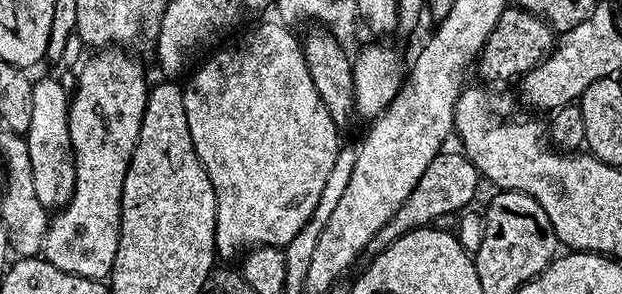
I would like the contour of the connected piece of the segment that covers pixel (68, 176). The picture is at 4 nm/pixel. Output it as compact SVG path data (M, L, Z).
M45 76L42 80L39 78L33 80L33 93L31 94L31 126L24 132L24 138L27 142L27 151L31 153L31 174L33 175L35 194L39 197L39 202L43 202L43 206L47 210L60 210L64 208L65 203L71 198L71 194L75 190L75 158L73 157L73 147L71 146L71 134L69 133L69 102L71 96L67 89L61 85L60 79Z

